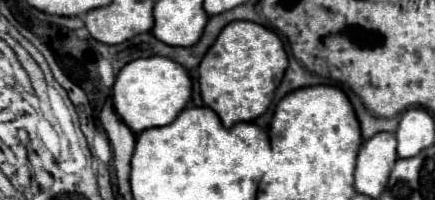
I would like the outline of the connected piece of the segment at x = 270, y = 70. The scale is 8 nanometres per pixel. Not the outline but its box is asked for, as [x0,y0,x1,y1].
[199,20,287,126]

